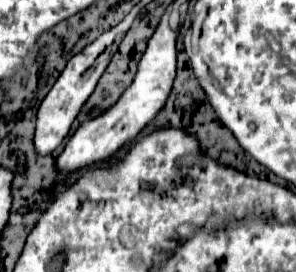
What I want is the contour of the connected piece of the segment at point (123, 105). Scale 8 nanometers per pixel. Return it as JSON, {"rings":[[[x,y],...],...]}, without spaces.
{"rings":[[[164,16],[158,24],[154,36],[148,42],[148,48],[138,64],[138,72],[134,82],[128,86],[128,90],[122,94],[122,98],[108,108],[102,116],[84,122],[74,136],[68,140],[64,152],[56,158],[56,170],[62,176],[68,176],[72,172],[78,172],[80,168],[92,166],[96,162],[108,160],[112,154],[116,154],[124,144],[134,140],[142,128],[156,118],[156,114],[166,106],[168,94],[172,90],[172,82],[176,78],[176,38],[178,30],[170,28],[170,16]]]}

